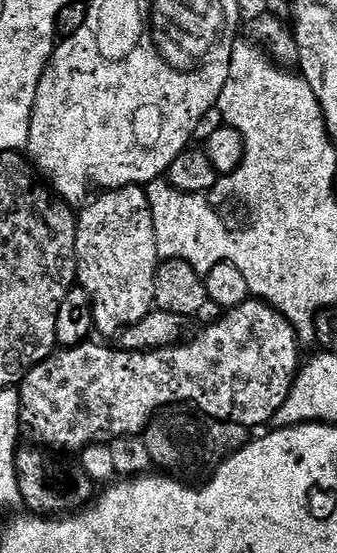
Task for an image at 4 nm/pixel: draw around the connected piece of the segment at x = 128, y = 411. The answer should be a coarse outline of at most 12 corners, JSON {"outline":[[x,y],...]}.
{"outline":[[249,299],[150,353],[60,348],[17,387],[36,446],[82,451],[190,403],[271,419],[301,342]]}

